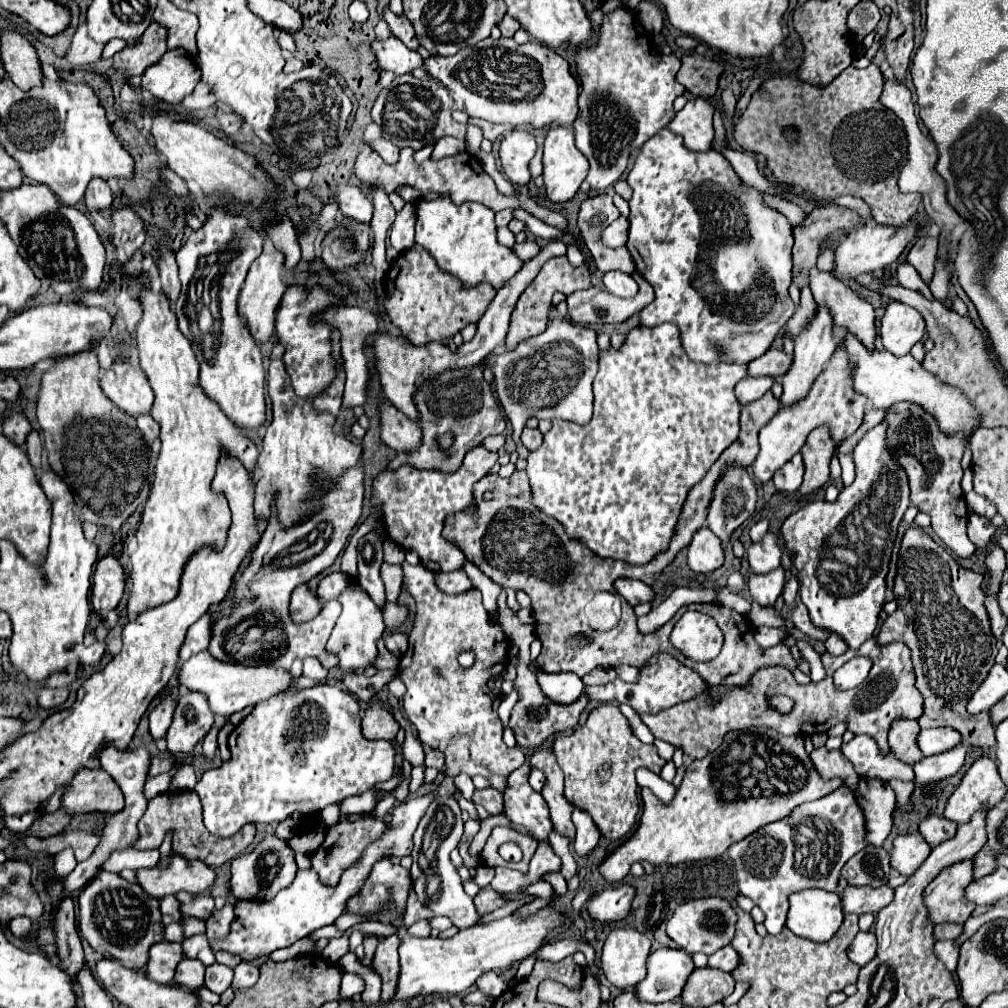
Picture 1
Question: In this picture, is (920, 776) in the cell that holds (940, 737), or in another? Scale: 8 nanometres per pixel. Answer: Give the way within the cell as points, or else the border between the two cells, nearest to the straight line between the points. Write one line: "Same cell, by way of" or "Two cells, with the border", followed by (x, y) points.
Two cells, with the border (924, 757), (934, 756), (935, 754), (946, 752), (947, 750), (950, 750), (951, 748), (957, 746), (957, 744), (962, 743)

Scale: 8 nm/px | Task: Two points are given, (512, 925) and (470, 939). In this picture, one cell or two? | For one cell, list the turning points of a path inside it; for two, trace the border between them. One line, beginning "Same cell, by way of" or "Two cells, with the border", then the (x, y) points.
Same cell, by way of (491, 933)

